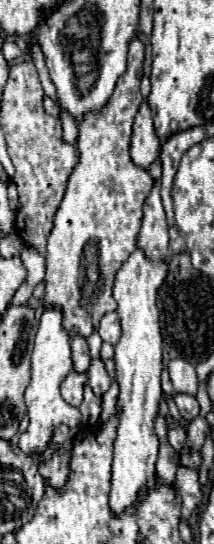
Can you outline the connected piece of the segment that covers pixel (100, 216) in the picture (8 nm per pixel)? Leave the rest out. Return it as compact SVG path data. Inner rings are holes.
M132 38L128 48L128 68L118 78L112 98L104 104L100 114L88 114L84 122L78 122L78 164L74 166L68 188L62 204L58 206L54 228L48 238L46 250L46 294L44 304L56 304L64 312L64 328L70 334L90 336L94 326L106 312L116 310L116 302L112 298L112 284L118 268L126 262L126 258L136 248L136 236L140 232L142 222L142 206L146 196L152 190L152 176L148 170L140 170L130 158L130 138L132 138L132 122L138 112L140 102L144 100L140 94L140 78L142 78L142 62L144 62L144 44L138 38Z

